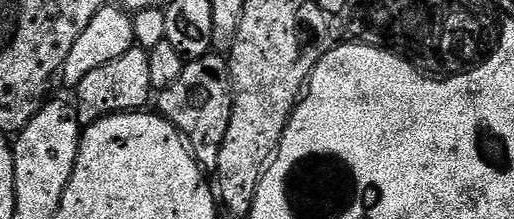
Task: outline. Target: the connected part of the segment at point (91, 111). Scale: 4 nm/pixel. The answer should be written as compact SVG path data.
M132 47L128 50L128 54L120 54L120 58L112 58L112 62L104 62L104 66L96 66L96 70L88 70L88 74L80 78L76 86L78 121L85 126L94 124L100 118L108 118L112 114L145 109L149 105L146 104L149 100L151 103L154 91L148 64L148 51L145 47Z

